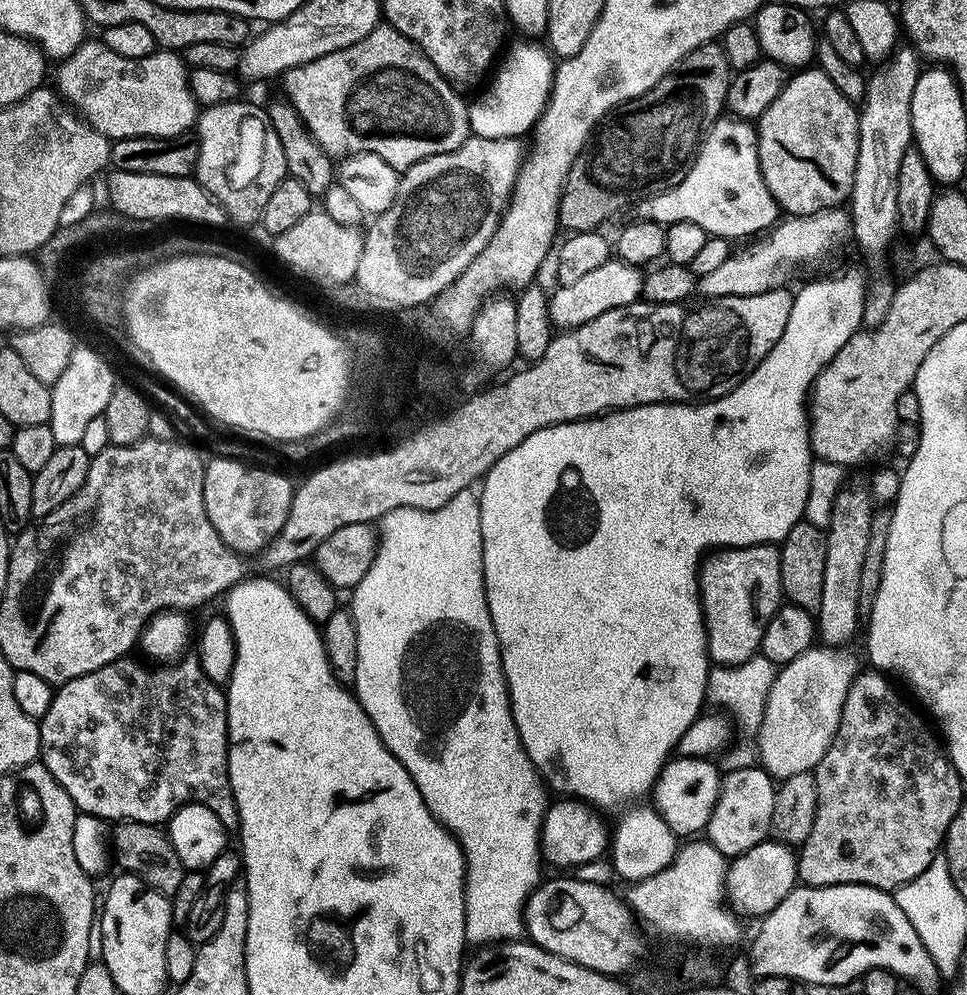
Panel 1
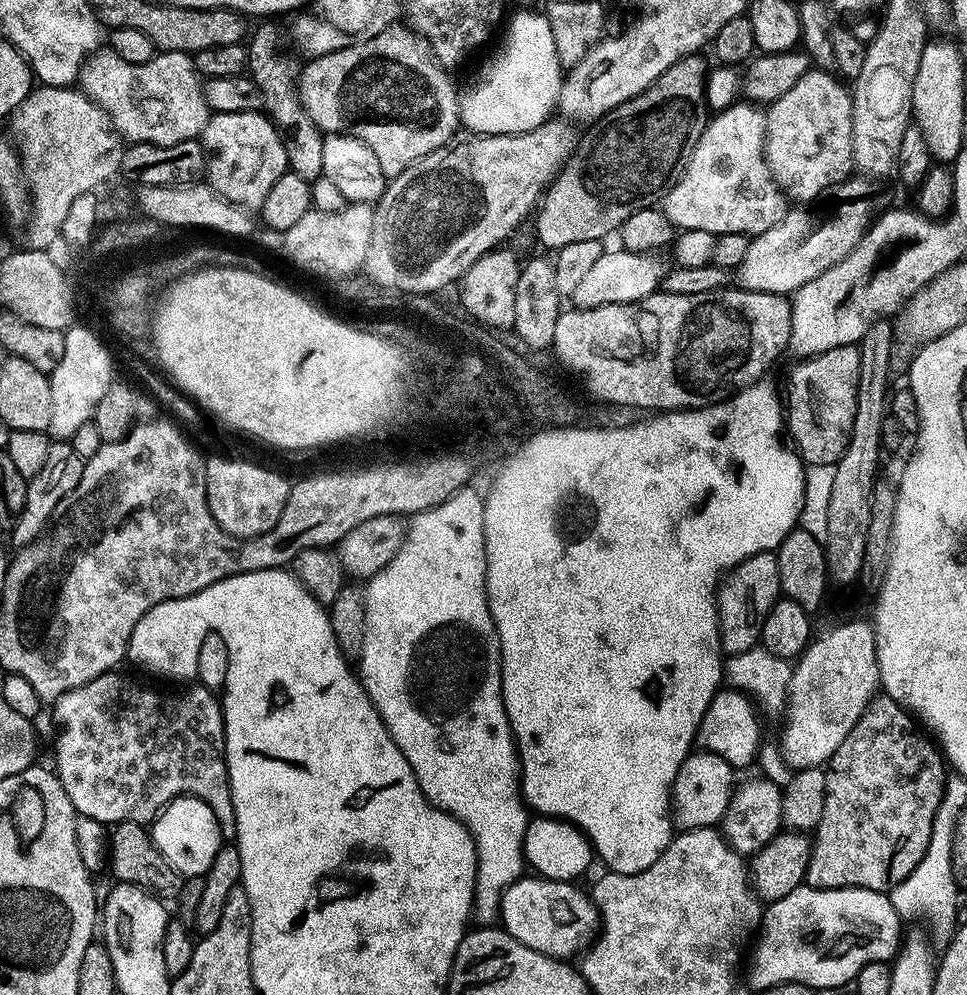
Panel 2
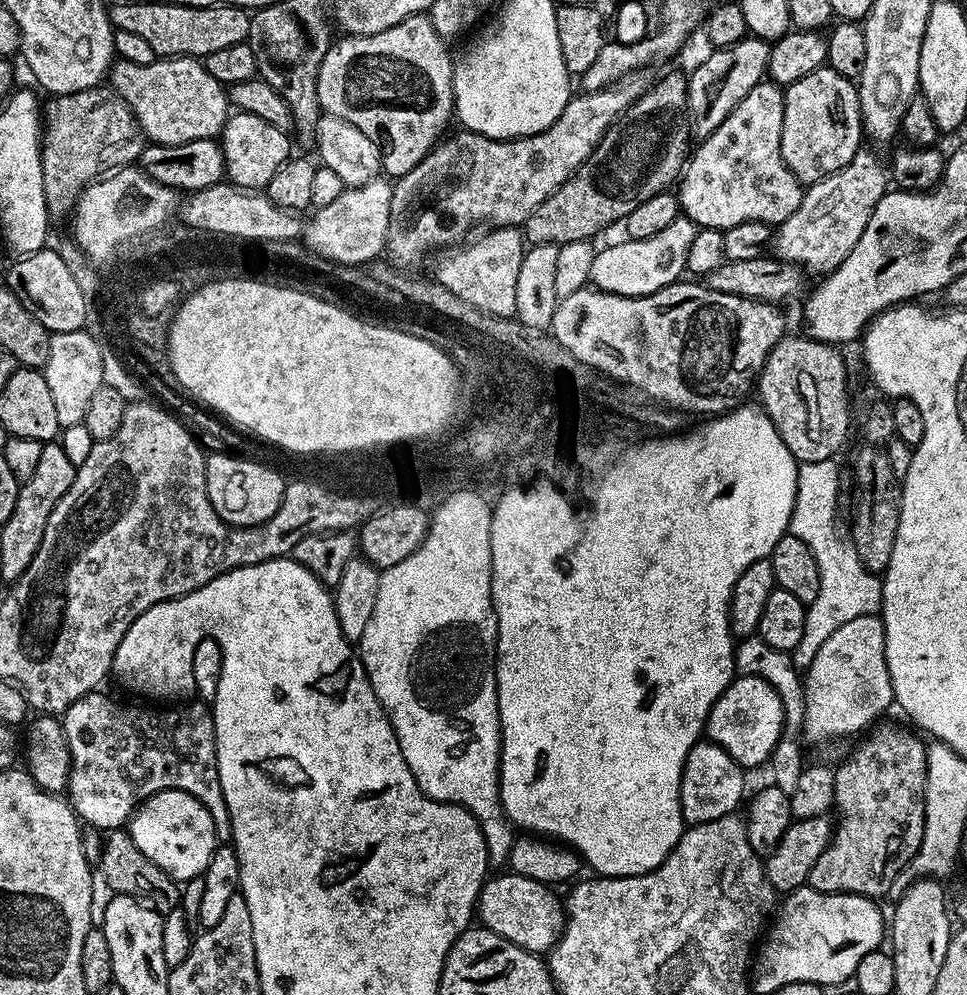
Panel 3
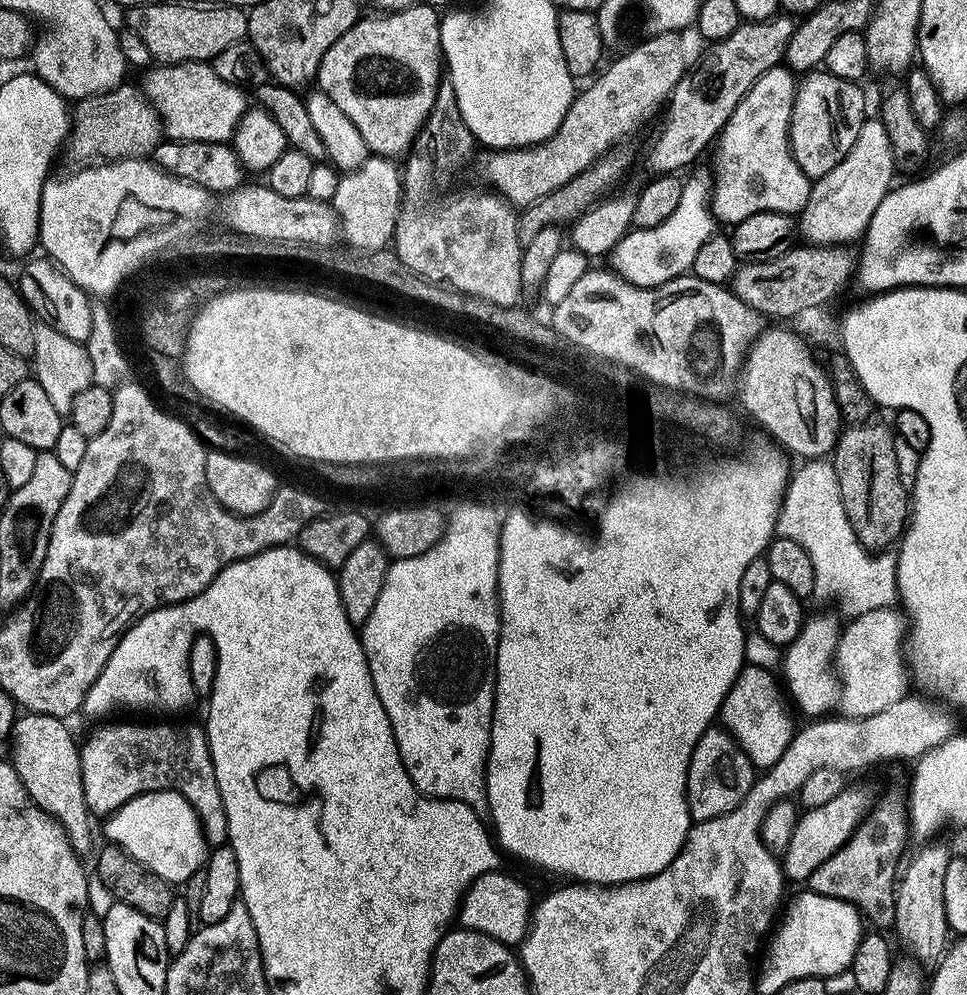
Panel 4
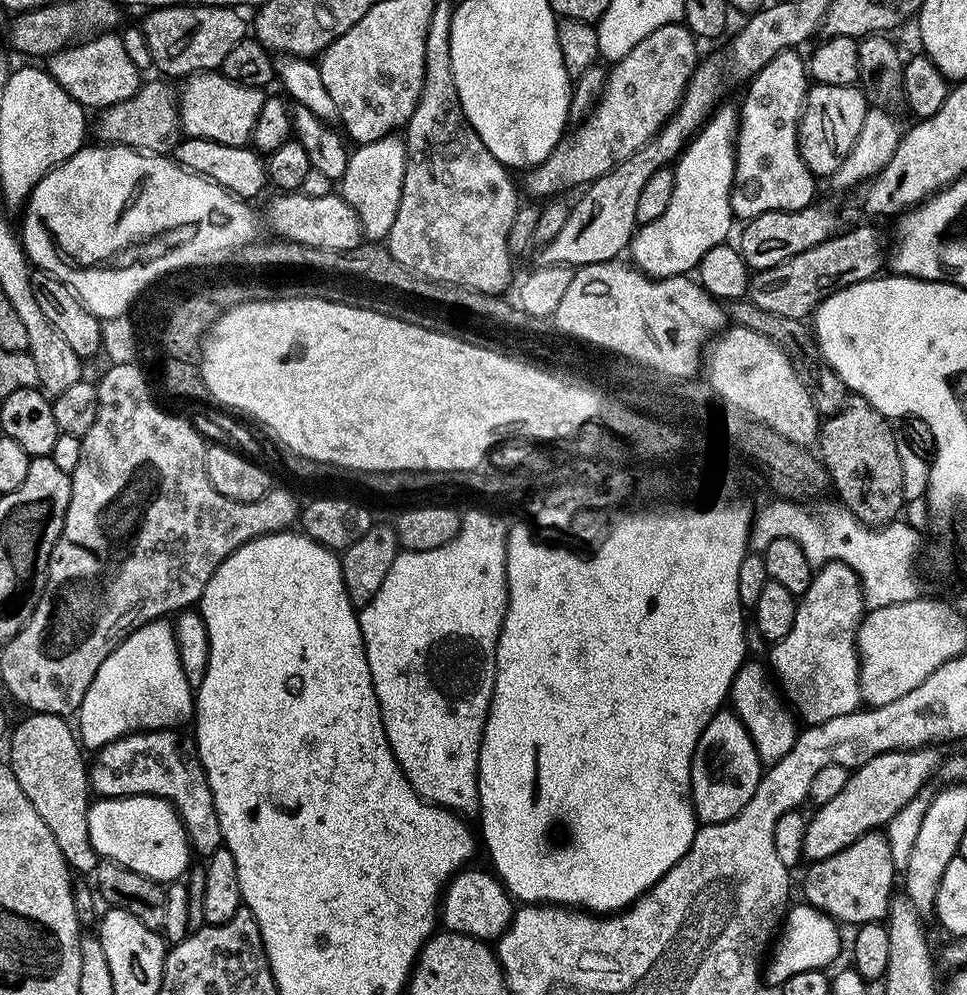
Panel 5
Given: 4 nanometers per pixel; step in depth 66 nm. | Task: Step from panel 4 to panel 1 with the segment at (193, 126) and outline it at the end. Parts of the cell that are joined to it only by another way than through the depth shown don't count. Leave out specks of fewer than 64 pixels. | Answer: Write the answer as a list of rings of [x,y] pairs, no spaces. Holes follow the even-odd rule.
[[[88,38],[74,54],[59,61],[57,68],[55,91],[65,105],[75,109],[109,141],[135,136],[182,136],[197,123],[198,105],[188,85],[189,69],[175,51],[157,50],[146,58],[131,60],[114,54],[103,39]]]

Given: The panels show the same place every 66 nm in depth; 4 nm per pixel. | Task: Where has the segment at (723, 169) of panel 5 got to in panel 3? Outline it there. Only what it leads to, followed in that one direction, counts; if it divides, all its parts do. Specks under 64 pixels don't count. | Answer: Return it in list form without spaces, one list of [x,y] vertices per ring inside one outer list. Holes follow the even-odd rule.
[[[681,214],[677,216],[674,222],[670,222],[670,226],[666,226],[666,230],[662,230],[659,234],[654,234],[654,238],[642,238],[641,240],[629,240],[627,238],[621,239],[621,244],[612,244],[609,248],[601,247],[597,251],[594,258],[594,266],[592,267],[592,279],[590,281],[591,287],[599,288],[601,292],[609,292],[611,296],[631,296],[633,298],[651,298],[657,294],[663,293],[665,290],[671,289],[671,284],[679,278],[680,275],[685,275],[688,266],[688,255],[690,254],[690,242],[694,242],[698,226],[692,220],[689,220],[687,216]]]

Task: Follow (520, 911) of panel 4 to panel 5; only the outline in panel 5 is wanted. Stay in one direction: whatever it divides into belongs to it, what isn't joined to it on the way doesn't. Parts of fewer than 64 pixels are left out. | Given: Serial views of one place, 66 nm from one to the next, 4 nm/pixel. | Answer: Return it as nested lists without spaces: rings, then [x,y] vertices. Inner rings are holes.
[[[461,870],[448,881],[438,909],[439,919],[449,932],[461,932],[485,942],[495,941],[512,924],[514,900],[499,876],[488,872]]]

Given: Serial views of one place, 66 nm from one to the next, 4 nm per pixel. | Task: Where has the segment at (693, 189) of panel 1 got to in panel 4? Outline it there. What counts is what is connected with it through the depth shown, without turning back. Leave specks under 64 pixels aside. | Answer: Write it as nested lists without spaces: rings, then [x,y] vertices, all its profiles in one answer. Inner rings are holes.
[[[787,67],[766,70],[738,102],[714,144],[716,172],[710,193],[712,215],[734,226],[750,214],[799,214],[810,198],[813,181],[798,166],[788,141],[788,123],[796,97],[797,77]]]

